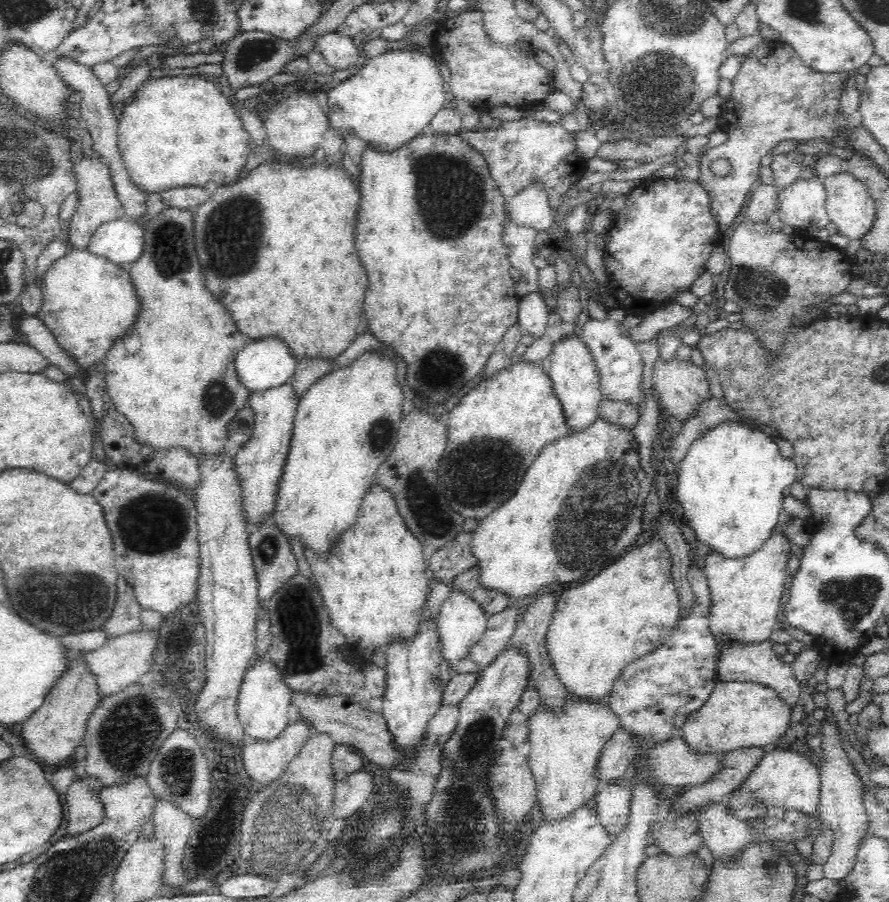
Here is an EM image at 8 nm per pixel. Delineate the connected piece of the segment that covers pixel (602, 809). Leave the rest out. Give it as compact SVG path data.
M606 782L598 784L597 791L593 796L596 800L595 811L601 819L602 826L614 836L620 828L624 828L628 820L627 806L631 792L628 788L616 784L616 782Z

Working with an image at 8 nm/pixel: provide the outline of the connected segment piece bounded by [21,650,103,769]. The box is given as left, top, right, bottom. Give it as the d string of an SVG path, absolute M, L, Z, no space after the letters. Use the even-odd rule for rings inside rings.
M81 650L71 655L65 671L56 679L54 686L50 687L40 708L22 723L23 745L48 769L62 765L83 744L86 722L103 699L96 675L86 663L86 654L88 651Z

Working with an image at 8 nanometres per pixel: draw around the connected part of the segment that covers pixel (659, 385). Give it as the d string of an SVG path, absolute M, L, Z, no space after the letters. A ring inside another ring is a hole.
M678 356L670 360L662 360L658 357L652 365L653 387L660 394L660 402L666 412L681 422L694 410L694 407L710 395L708 381L703 368L694 364L691 360L684 360Z

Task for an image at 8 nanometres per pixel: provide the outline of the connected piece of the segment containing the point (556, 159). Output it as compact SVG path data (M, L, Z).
M522 117L519 120L504 121L495 129L494 125L489 129L461 129L456 135L460 135L484 155L490 176L506 200L516 196L530 181L538 179L546 187L549 206L556 213L567 198L569 188L585 172L586 160L581 160L574 152L574 133L568 132L557 122L548 123Z

